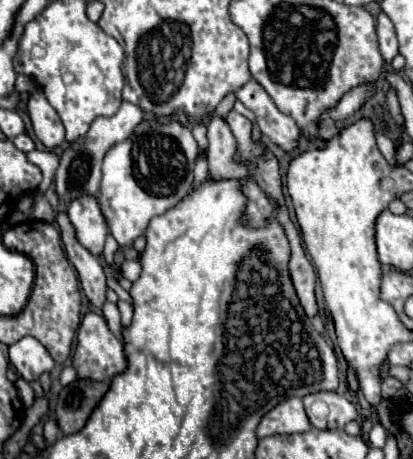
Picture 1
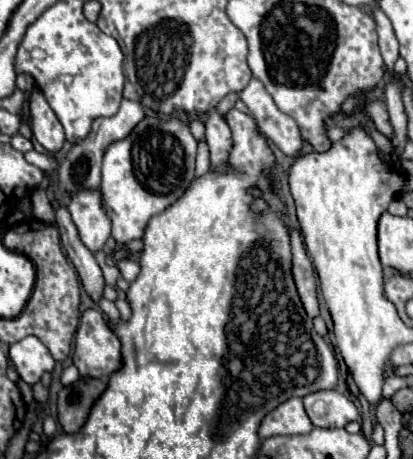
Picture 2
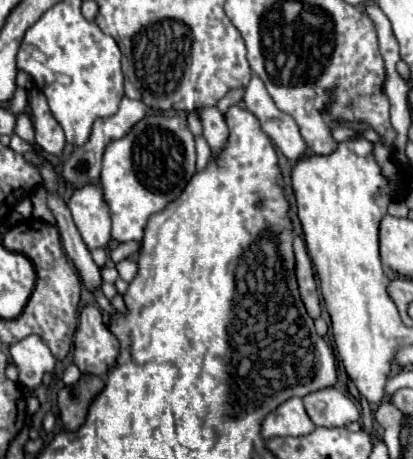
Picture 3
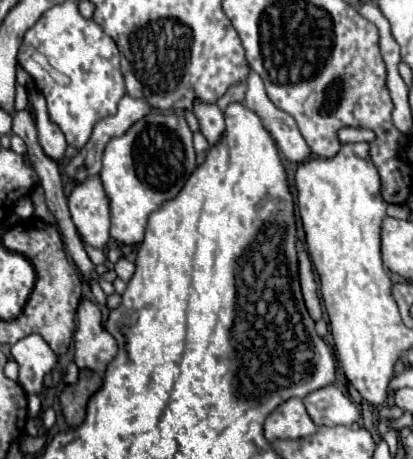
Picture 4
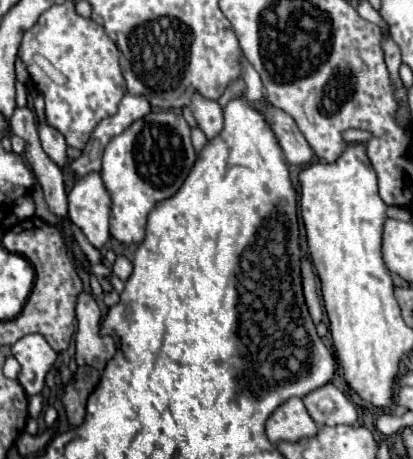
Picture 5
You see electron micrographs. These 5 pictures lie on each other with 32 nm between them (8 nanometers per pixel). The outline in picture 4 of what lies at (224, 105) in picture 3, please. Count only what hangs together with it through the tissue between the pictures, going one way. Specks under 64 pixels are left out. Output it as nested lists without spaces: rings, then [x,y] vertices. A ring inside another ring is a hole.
[[[246,84],[232,86],[232,88],[228,88],[228,92],[226,92],[216,104],[218,104],[220,110],[226,110],[228,104],[232,104],[232,102],[242,102],[242,100],[244,100],[244,94],[246,94]]]

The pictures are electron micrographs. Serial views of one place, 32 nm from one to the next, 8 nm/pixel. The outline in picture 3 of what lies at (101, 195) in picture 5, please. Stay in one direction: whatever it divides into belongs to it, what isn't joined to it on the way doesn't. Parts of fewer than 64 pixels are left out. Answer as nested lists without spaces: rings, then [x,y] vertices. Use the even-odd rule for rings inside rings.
[[[100,186],[76,190],[68,202],[68,208],[84,244],[90,250],[104,248],[110,240],[110,214]]]

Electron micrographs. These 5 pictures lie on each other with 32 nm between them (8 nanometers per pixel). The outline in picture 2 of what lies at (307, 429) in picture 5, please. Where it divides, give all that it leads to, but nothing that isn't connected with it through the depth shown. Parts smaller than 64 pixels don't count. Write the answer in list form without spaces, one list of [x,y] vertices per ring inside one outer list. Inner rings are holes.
[[[290,398],[262,420],[258,436],[268,438],[276,434],[308,434],[312,428],[314,426],[304,412],[302,398]]]

